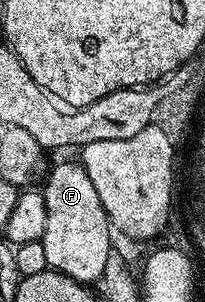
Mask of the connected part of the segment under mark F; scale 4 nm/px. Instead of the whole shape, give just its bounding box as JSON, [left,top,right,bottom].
[41,162,112,284]

